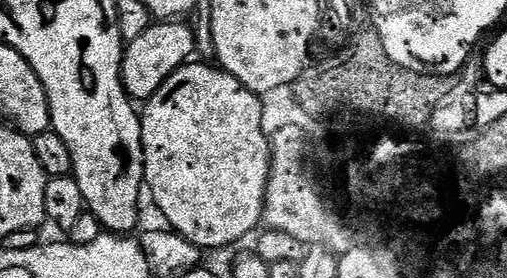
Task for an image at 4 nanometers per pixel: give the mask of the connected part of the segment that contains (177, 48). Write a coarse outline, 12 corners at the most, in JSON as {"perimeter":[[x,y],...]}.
{"perimeter":[[182,19],[151,23],[122,54],[122,86],[135,102],[195,56]]}

